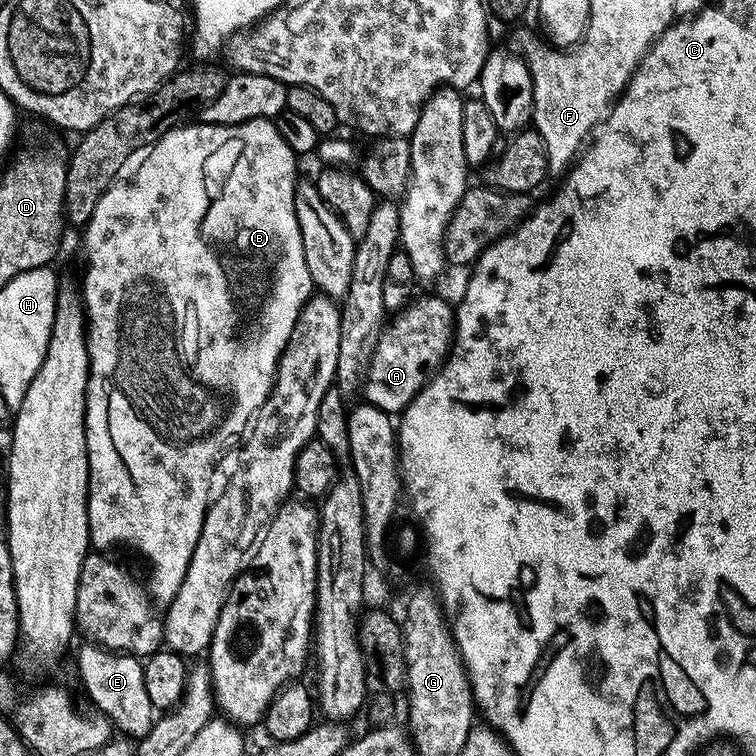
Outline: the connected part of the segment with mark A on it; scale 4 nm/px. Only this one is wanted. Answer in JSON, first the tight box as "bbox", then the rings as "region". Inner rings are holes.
{"bbox":[362,294,456,414],"region":[[[420,294],[393,316],[396,317],[393,320],[391,317],[381,327],[376,338],[376,348],[368,365],[362,396],[367,403],[378,406],[378,410],[399,414],[428,385],[448,359],[454,343],[456,313],[453,305],[448,305],[442,297]]]}

